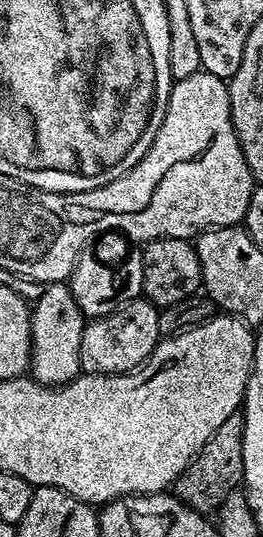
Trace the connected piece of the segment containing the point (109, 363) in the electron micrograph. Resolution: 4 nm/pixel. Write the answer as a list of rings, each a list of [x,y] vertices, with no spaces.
[[[139,296],[125,302],[108,316],[89,319],[83,328],[83,339],[80,340],[82,370],[88,374],[128,374],[138,369],[159,344],[164,330],[158,323],[159,313],[159,307]]]

